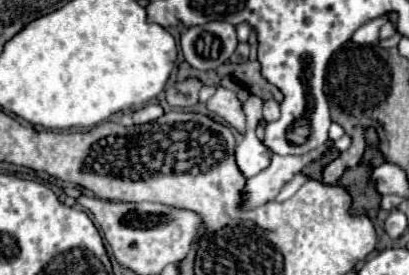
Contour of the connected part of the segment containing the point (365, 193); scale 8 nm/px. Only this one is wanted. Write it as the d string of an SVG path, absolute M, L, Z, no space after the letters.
M359 163L355 169L347 169L347 173L343 173L343 177L339 179L339 185L347 187L347 191L351 193L353 209L357 213L369 215L371 219L377 215L381 195L371 183L371 165Z

